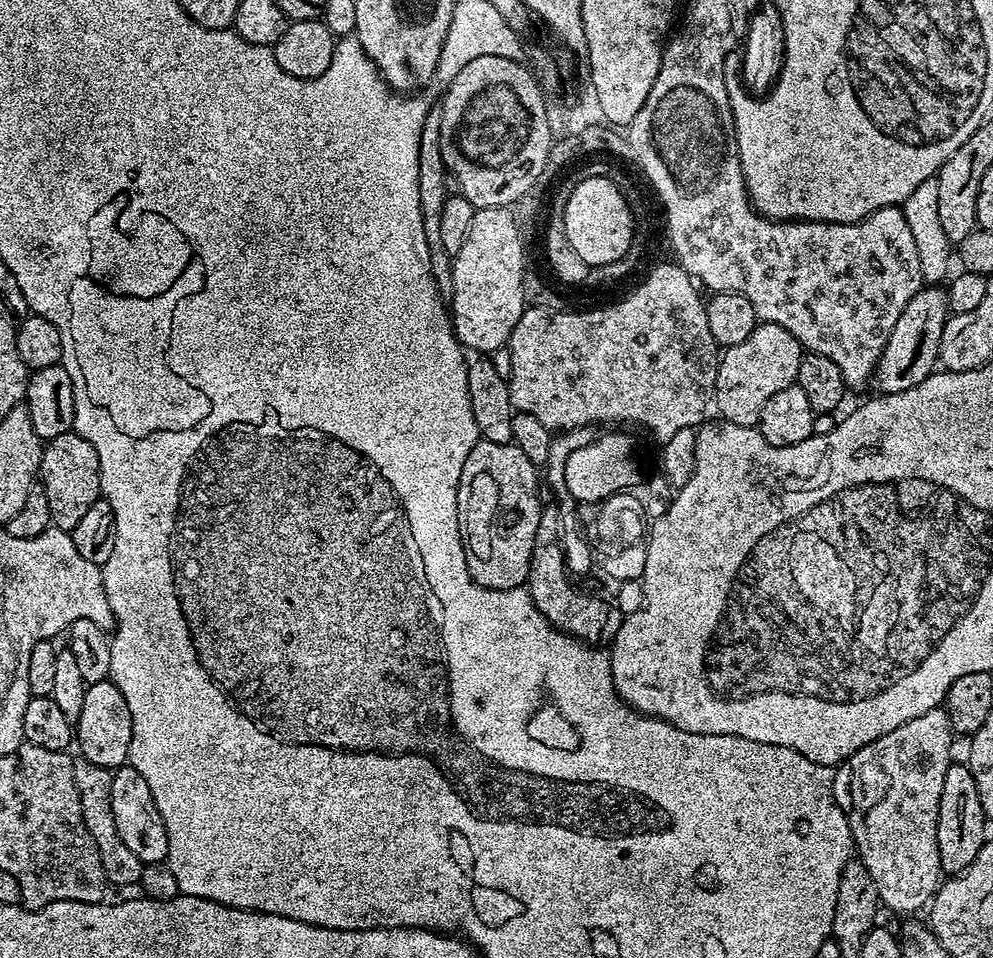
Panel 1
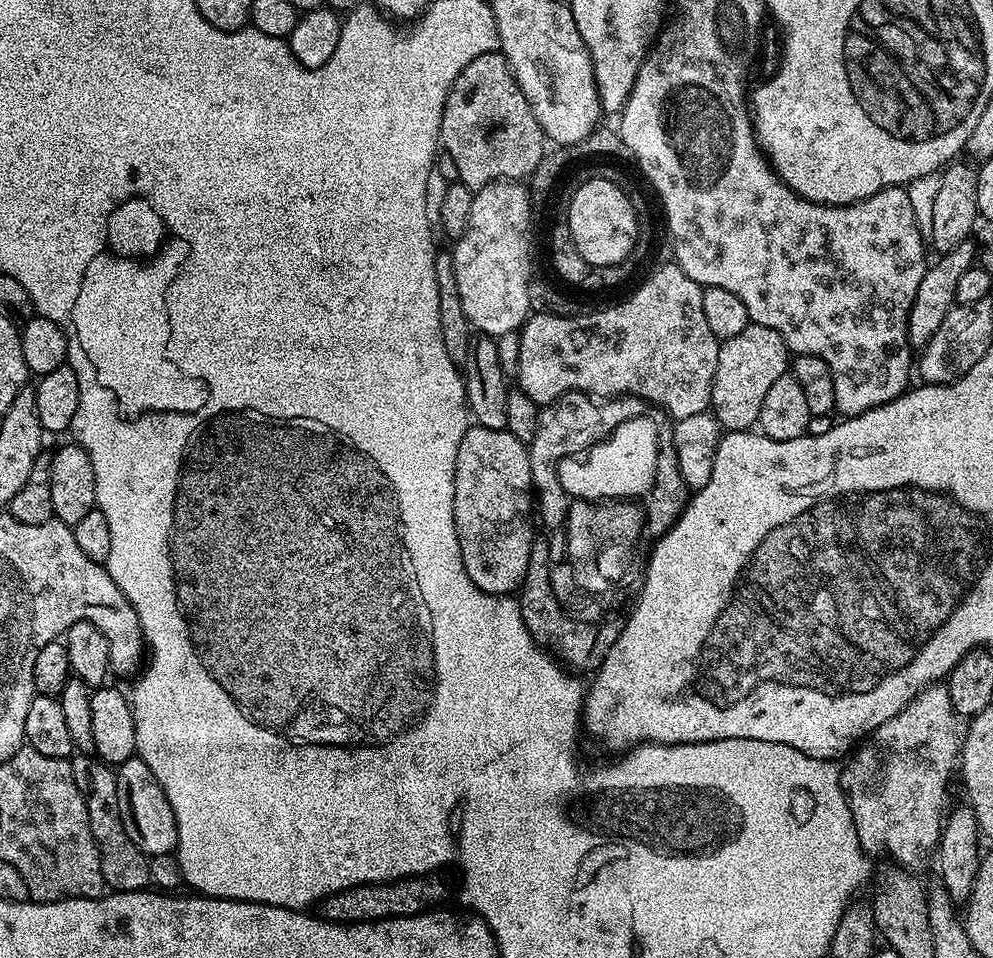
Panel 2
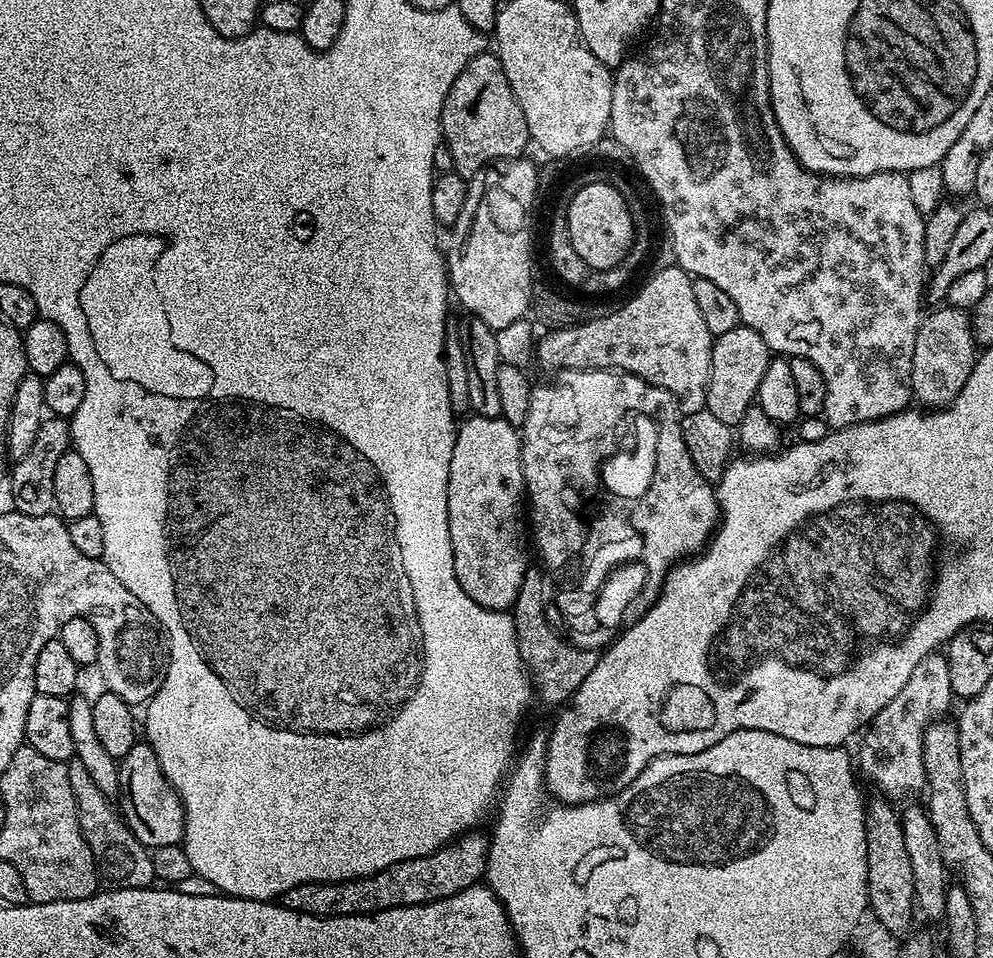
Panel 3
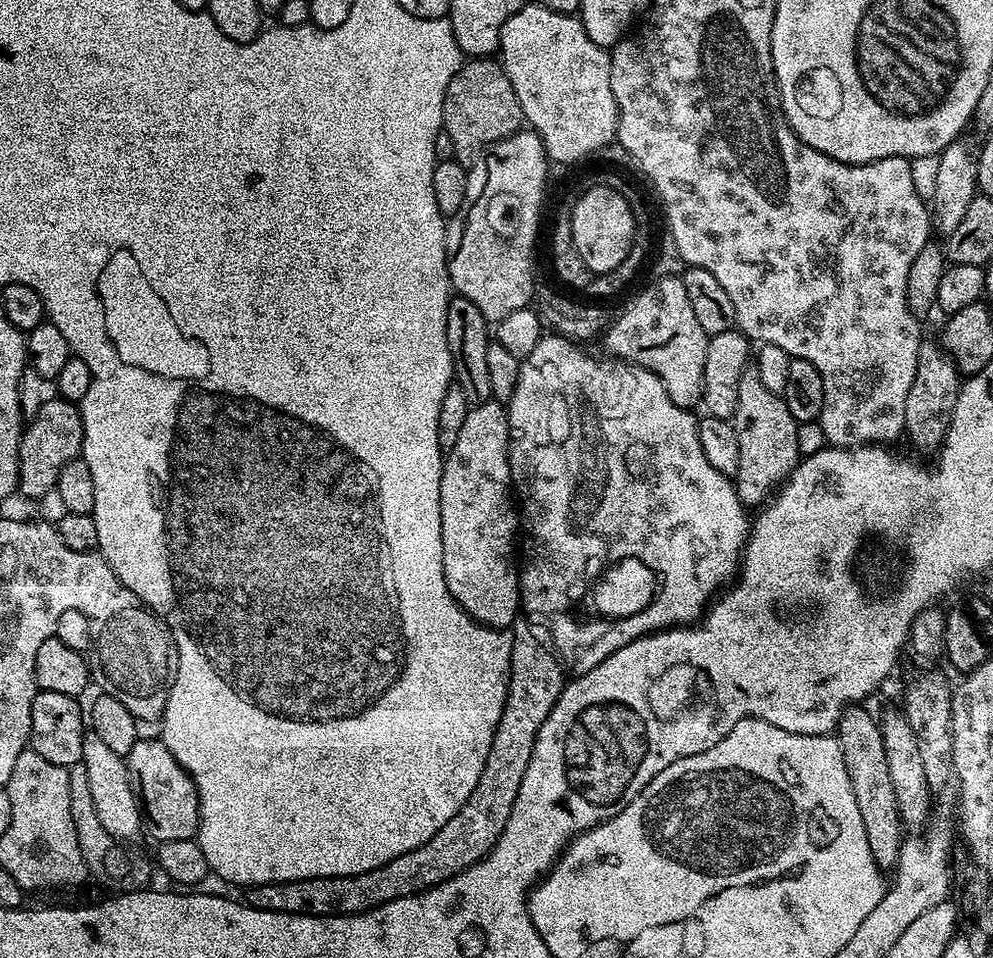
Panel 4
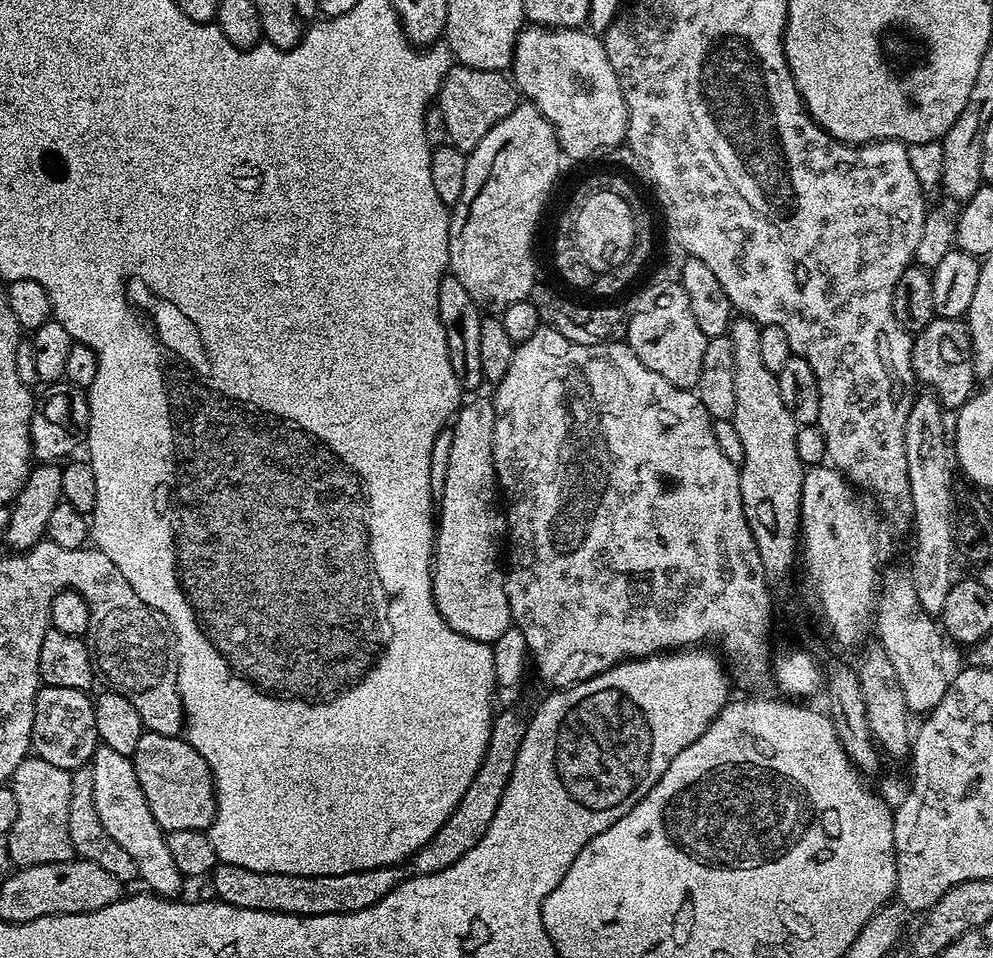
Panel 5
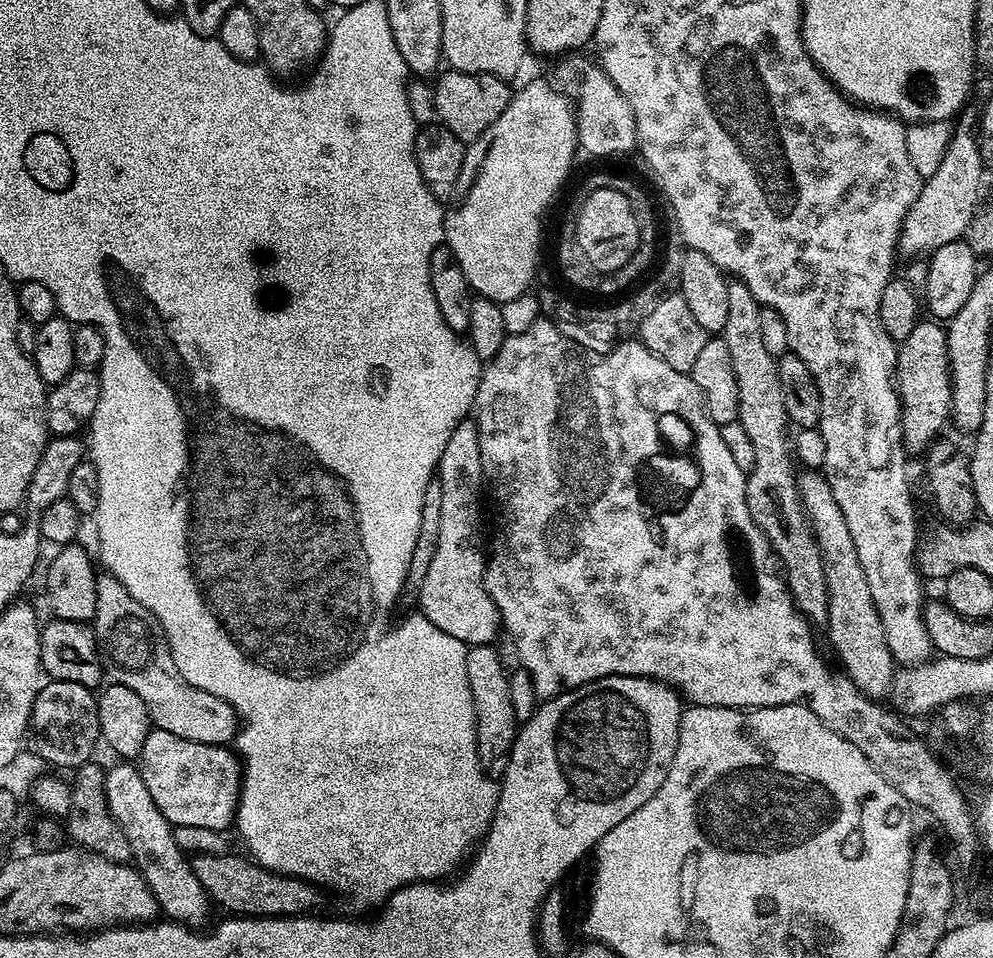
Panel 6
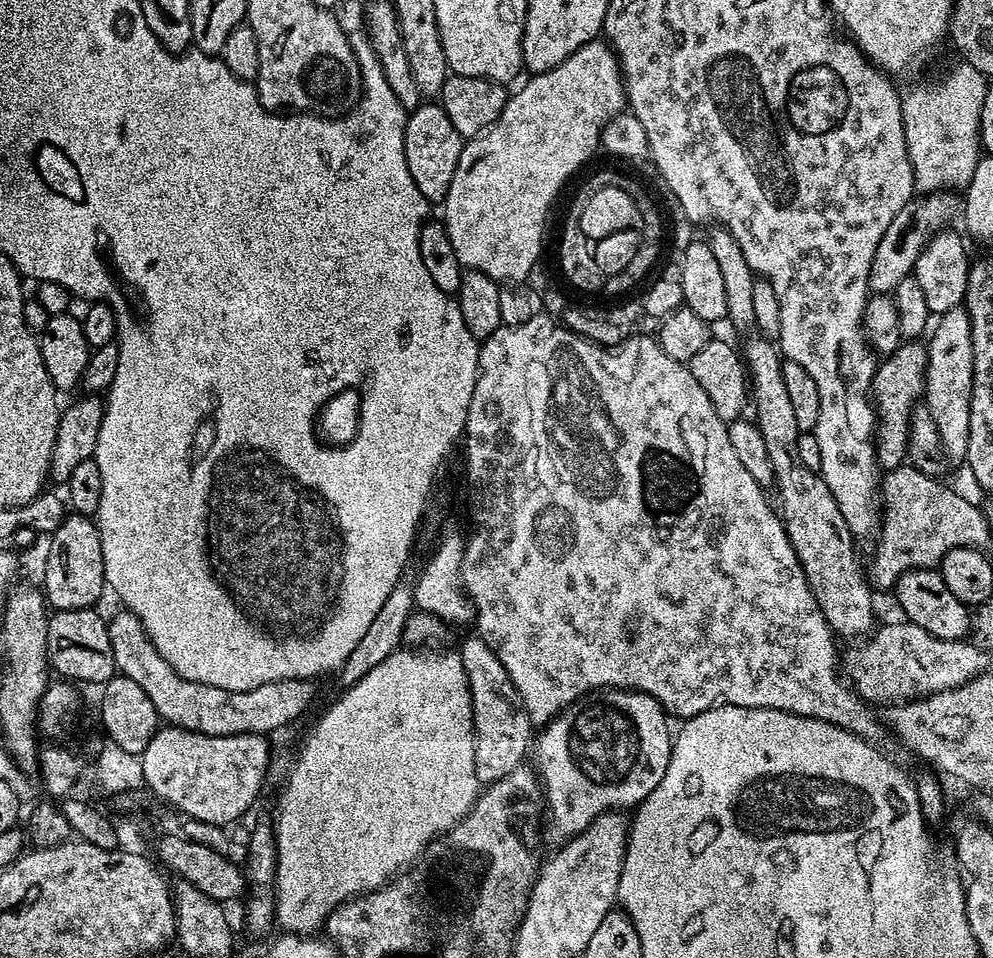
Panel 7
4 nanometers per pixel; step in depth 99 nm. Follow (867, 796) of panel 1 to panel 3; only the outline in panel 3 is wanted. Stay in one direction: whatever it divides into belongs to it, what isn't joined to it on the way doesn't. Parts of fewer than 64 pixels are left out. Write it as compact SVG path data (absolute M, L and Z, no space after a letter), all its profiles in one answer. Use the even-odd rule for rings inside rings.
M937 650L926 654L918 666L914 666L906 686L898 690L895 698L867 725L863 733L864 741L860 744L860 760L858 756L858 772L877 788L877 793L888 798L908 796L911 792L925 791L928 779L924 765L924 732L954 703L950 686L950 666L947 655Z

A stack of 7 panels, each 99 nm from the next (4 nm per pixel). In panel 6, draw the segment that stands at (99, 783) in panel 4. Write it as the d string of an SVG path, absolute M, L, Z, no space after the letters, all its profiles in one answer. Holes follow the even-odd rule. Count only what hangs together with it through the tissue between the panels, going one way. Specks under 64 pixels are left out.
M116 762L113 768L105 771L104 777L110 814L114 822L122 826L122 834L126 834L130 842L135 867L140 869L142 878L150 886L160 912L177 924L207 925L210 901L206 890L202 882L194 878L191 859L180 849L178 842L174 842L173 825L168 823L162 810L154 806L154 798L150 798L150 790L146 790L139 767L132 762Z

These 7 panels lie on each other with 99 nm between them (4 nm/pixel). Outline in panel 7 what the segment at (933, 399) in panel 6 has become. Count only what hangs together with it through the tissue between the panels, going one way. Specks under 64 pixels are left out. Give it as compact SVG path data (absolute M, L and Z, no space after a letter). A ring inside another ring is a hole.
M920 342L901 343L898 350L894 350L877 363L870 395L876 410L874 443L876 458L881 469L898 468L905 463L908 455L911 412L916 404L921 403L927 369L928 350Z

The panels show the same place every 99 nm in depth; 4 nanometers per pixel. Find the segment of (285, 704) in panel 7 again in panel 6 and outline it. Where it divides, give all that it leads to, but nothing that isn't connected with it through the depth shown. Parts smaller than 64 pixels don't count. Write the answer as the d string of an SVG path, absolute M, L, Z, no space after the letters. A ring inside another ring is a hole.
M111 574L97 575L96 589L96 643L100 645L110 668L112 663L115 679L130 686L130 690L146 702L153 725L190 742L231 745L242 727L238 713L232 709L230 702L206 690L198 690L198 686L190 686L190 682L178 674L174 654L164 637L159 618L133 598L130 590L126 590L126 586L122 586L122 582Z

